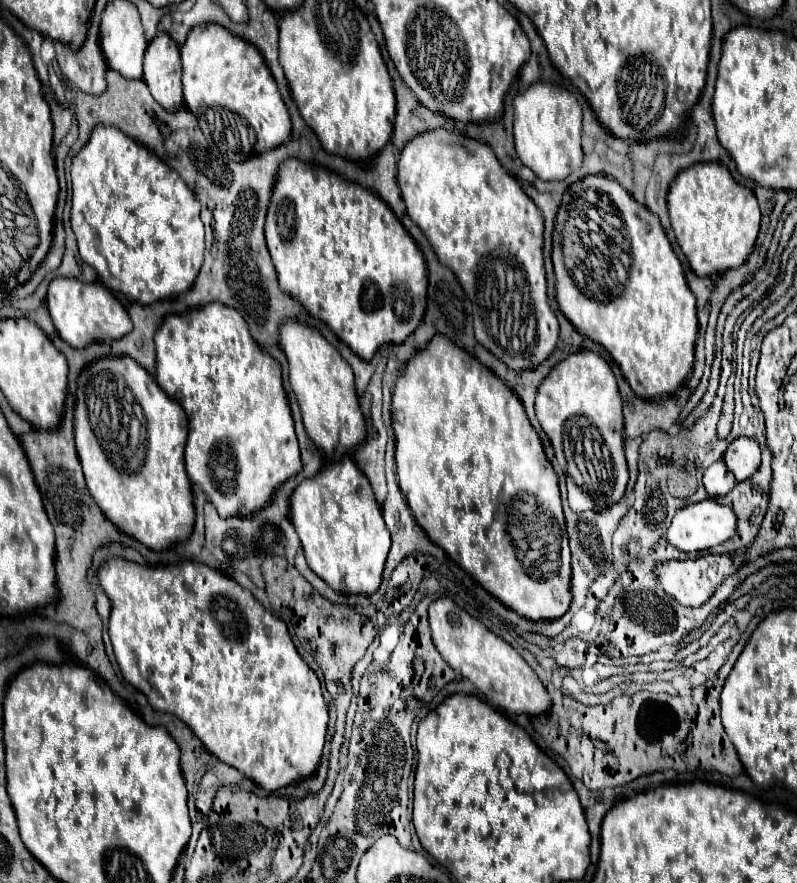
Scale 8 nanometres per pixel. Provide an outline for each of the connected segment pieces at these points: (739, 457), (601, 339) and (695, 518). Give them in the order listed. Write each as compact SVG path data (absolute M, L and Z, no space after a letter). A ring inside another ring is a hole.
M745 436L733 440L725 450L723 462L727 464L729 470L733 470L737 482L743 482L745 478L751 478L753 470L757 470L759 462L761 462L757 442L751 440L751 438L745 438Z
M601 174L585 176L571 184L571 188L573 190L563 196L553 232L551 258L559 310L579 334L609 350L637 396L659 398L673 394L673 390L689 378L697 338L695 296L687 286L681 262L675 256L659 218L643 204L635 202L617 180Z
M703 500L685 508L679 508L673 516L673 522L667 530L667 542L681 552L699 552L711 546L717 546L729 540L735 534L735 514L729 506L723 506L715 500Z

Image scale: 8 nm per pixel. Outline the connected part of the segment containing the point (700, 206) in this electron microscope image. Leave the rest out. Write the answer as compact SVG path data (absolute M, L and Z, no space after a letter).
M699 162L681 170L669 186L667 206L677 244L697 276L723 274L749 258L761 222L757 198L749 188L735 182L725 164Z

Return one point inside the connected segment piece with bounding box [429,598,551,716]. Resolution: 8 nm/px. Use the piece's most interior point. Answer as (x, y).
(499, 672)

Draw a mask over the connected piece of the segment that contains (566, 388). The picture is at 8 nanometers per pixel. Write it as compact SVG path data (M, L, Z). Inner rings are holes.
M579 350L561 360L541 382L535 400L537 420L549 436L555 456L567 474L569 506L577 512L603 510L621 500L629 474L623 454L621 396L607 360L591 350ZM569 458L581 468L581 486L569 474Z

